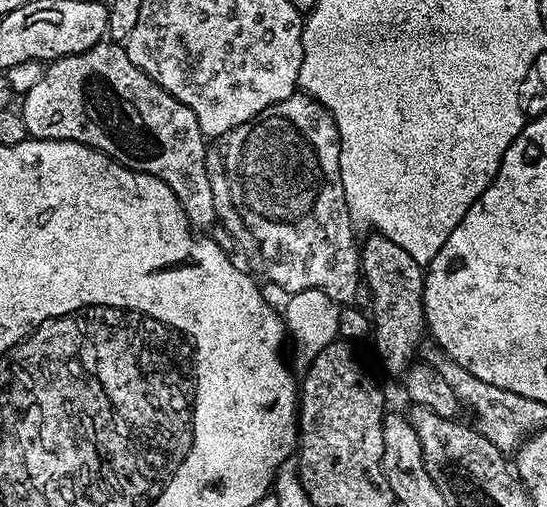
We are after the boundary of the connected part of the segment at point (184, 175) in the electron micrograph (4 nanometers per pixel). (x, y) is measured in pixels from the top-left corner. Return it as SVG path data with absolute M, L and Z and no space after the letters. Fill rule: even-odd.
M102 40L94 44L89 50L84 50L82 54L72 54L71 56L53 59L52 62L46 65L43 80L39 80L39 84L35 84L35 88L31 88L31 92L24 94L20 102L19 113L21 119L25 122L25 133L28 137L78 142L84 146L95 148L99 152L106 154L108 158L114 158L116 162L123 164L129 170L141 170L144 174L150 174L159 180L163 180L163 184L167 184L171 188L171 192L175 192L179 204L189 218L189 225L198 231L208 231L205 229L217 222L214 203L215 192L211 192L211 179L207 176L207 160L205 159L207 139L199 128L199 120L195 116L195 112L191 112L191 108L187 108L182 102L175 100L175 96L171 96L162 86L155 84L155 80L151 80L143 71L135 68L135 64L131 64L131 60L127 56L124 45L112 40Z

